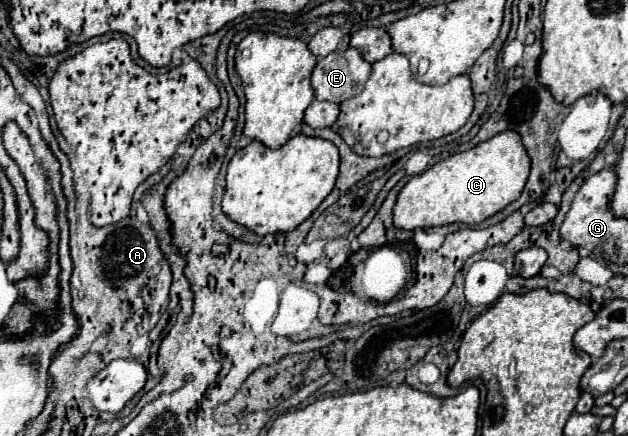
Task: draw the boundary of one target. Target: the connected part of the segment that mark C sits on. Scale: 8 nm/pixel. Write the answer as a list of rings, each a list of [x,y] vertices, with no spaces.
[[[505,130],[475,148],[453,154],[451,158],[427,168],[423,174],[409,178],[393,206],[393,224],[401,230],[415,230],[455,222],[483,222],[519,198],[529,176],[529,164],[519,134]]]

